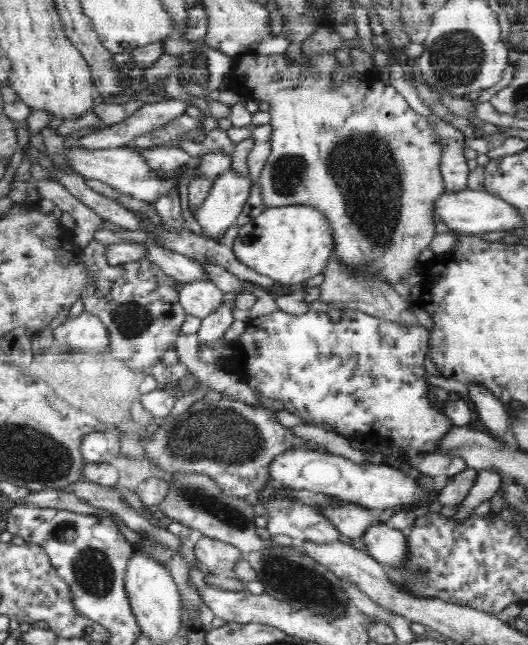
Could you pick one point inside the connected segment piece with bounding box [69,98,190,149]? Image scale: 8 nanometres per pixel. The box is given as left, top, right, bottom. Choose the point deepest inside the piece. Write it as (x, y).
(146, 119)

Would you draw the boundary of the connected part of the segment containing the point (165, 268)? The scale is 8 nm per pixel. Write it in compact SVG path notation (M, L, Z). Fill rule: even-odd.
M154 243L147 244L145 260L158 266L165 274L168 274L179 282L189 283L194 280L209 280L204 267L190 257L160 247Z

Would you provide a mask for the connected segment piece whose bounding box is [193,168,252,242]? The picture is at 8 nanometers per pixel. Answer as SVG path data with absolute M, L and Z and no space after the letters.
M226 168L218 175L193 214L203 228L204 236L219 242L246 206L250 190L250 178L236 174L232 168Z

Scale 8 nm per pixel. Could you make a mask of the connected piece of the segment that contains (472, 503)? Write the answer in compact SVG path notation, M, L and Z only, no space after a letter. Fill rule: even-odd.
M480 470L479 478L475 486L464 498L461 507L458 510L458 519L460 517L470 516L470 512L480 506L482 503L490 501L494 497L501 484L504 482L503 476L492 471Z

